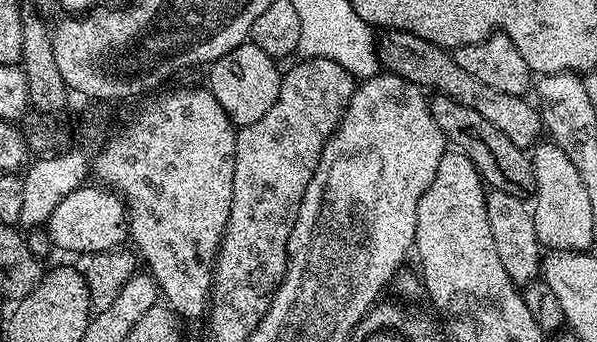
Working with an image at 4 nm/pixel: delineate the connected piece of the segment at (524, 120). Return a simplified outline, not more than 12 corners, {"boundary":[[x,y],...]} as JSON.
{"boundary":[[385,30],[383,70],[474,109],[514,145],[541,138],[527,98],[470,77],[451,50]]}

